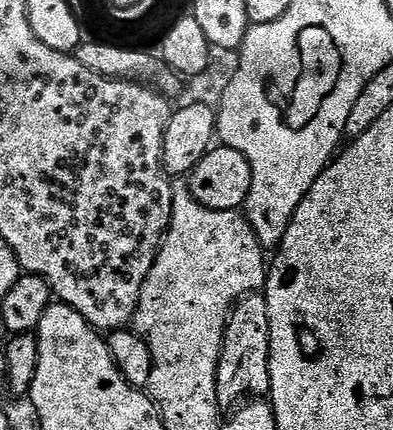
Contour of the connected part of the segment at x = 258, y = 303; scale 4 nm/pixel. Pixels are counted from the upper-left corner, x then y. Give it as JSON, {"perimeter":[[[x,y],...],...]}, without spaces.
{"perimeter":[[[251,294],[243,296],[234,305],[226,325],[226,337],[222,343],[222,357],[218,363],[218,402],[219,405],[237,405],[251,392],[251,397],[262,398],[270,391],[270,319],[268,318],[268,302],[265,295]]]}

